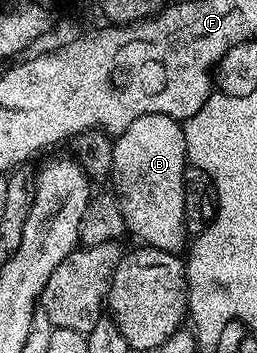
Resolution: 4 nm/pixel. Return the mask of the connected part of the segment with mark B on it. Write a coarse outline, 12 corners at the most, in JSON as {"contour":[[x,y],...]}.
{"contour":[[133,121],[111,177],[127,231],[146,246],[186,244],[184,126]]}

